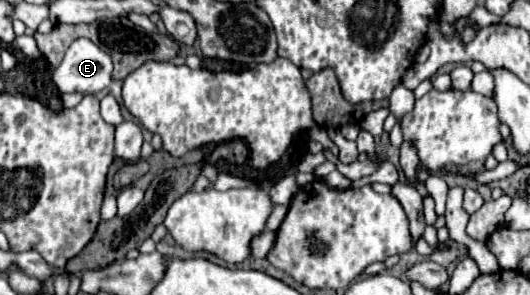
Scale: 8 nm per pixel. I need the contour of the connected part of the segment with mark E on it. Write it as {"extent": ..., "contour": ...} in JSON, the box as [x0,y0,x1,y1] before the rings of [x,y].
{"extent":[51,38,113,94],"contour":[[[87,38],[75,40],[51,74],[61,92],[97,94],[113,82],[113,60]]]}

